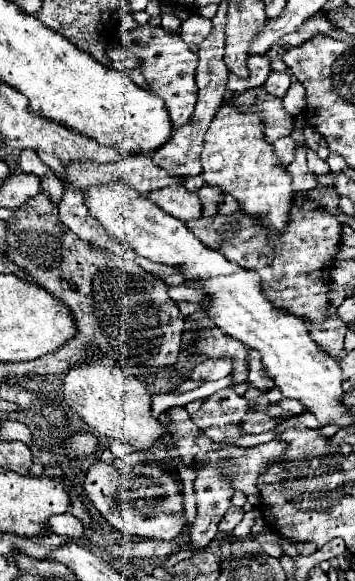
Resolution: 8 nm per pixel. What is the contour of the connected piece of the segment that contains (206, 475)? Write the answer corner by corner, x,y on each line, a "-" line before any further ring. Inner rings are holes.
195,466
197,516
189,528
189,546
193,550
207,548
217,536
217,524
231,506
231,480
221,476
221,466

